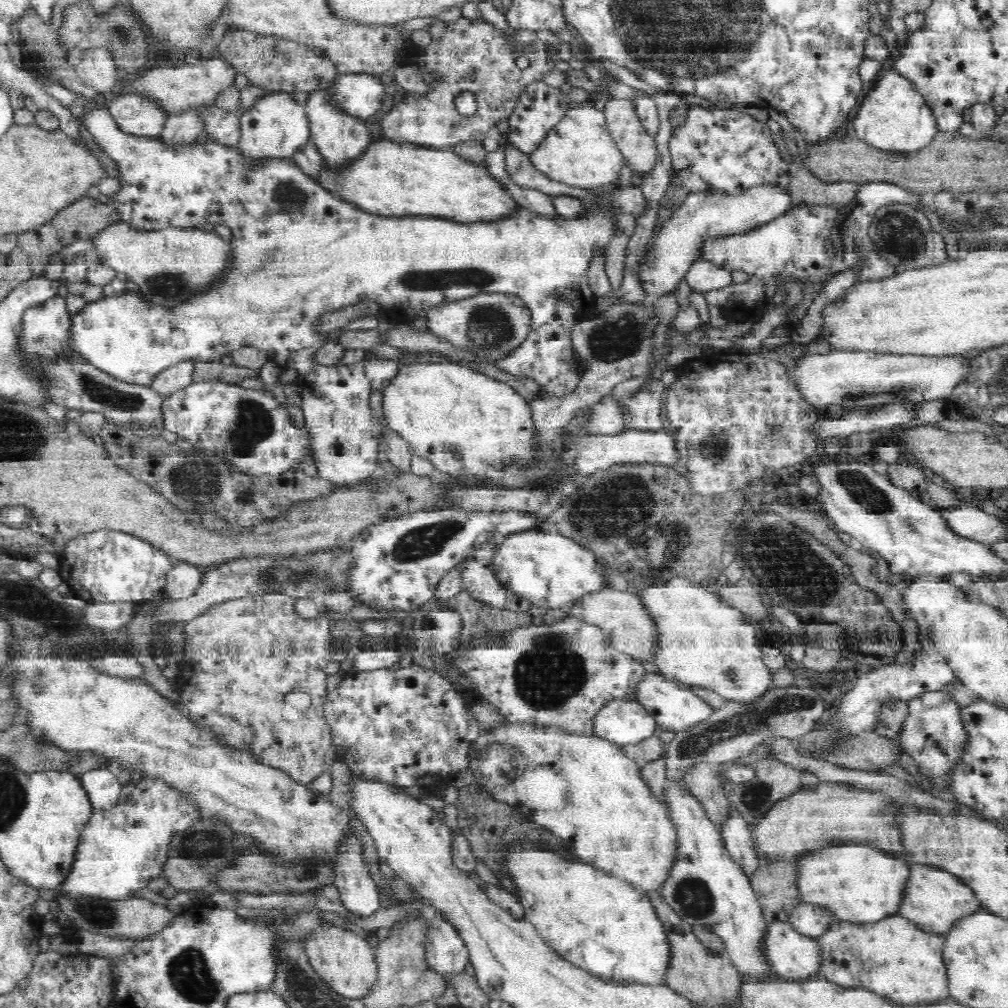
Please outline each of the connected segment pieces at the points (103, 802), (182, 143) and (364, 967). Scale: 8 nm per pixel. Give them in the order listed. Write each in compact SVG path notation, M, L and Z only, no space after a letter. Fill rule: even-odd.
M108 768L89 769L88 772L83 772L81 782L94 808L112 808L121 798L122 786L116 774Z
M198 109L169 116L156 141L160 141L165 147L187 147L194 144L196 137L202 132L202 121L198 120L196 112Z
M334 926L318 931L307 942L305 951L310 964L333 991L356 1000L364 1000L371 994L379 978L375 951L354 931Z

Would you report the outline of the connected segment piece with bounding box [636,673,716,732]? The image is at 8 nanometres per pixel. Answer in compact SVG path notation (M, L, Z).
M648 673L647 678L639 686L636 693L638 702L654 716L659 729L666 731L678 732L686 730L694 726L694 724L708 719L716 710L716 708L712 707L711 702L705 700L702 696L698 696L684 684L680 685L669 678L655 676L654 674Z

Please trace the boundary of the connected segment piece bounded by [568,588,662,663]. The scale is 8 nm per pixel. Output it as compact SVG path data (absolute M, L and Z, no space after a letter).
M604 589L592 595L583 596L578 603L568 610L579 616L586 616L592 624L598 624L610 634L611 646L632 659L652 663L660 654L659 625L651 615L650 608L644 604L643 597L627 591Z

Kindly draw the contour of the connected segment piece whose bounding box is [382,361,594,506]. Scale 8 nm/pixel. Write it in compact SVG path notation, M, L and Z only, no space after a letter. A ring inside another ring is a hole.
M454 361L438 362L438 363L411 363L402 364L396 378L391 379L382 387L383 392L383 415L388 428L391 428L393 432L398 433L406 443L409 444L412 454L426 458L433 464L433 468L437 476L440 477L463 477L470 476L470 478L480 478L483 484L488 487L496 487L497 489L528 489L530 491L540 491L540 495L544 495L545 500L551 501L551 506L566 503L566 498L570 498L576 490L582 487L582 482L586 476L579 470L578 464L568 461L566 456L572 452L572 448L576 448L576 444L582 444L584 439L592 436L591 429L588 429L588 422L594 415L592 407L578 408L576 413L573 414L573 420L570 420L568 428L558 428L556 430L556 436L542 437L538 425L535 424L534 412L531 409L531 402L526 400L524 396L521 396L507 383L500 382L490 378L486 374L480 372L480 370L473 370L466 364L460 365Z

